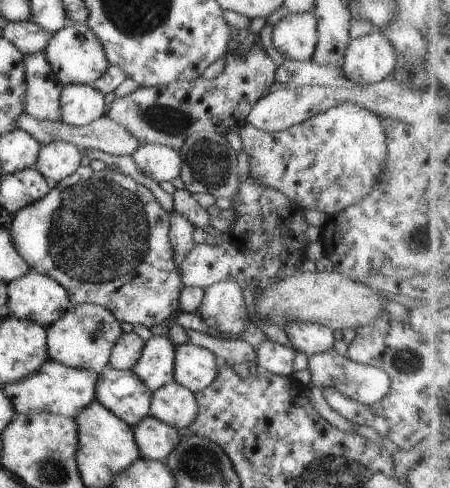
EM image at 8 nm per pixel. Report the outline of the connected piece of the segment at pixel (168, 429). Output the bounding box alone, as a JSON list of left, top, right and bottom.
[133,415,189,461]

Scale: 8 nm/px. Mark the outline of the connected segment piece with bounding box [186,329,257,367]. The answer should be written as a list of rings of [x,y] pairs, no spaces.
[[[190,329],[186,331],[186,334],[188,343],[212,351],[220,367],[225,363],[233,365],[240,362],[257,362],[257,350],[246,341],[240,339],[229,341]]]

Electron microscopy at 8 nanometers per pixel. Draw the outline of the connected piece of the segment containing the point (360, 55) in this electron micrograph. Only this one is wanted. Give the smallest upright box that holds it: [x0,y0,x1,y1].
[341,31,395,86]

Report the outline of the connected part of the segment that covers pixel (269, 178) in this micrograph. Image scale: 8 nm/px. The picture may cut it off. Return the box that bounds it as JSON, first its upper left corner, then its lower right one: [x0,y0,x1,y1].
[239,103,387,216]

